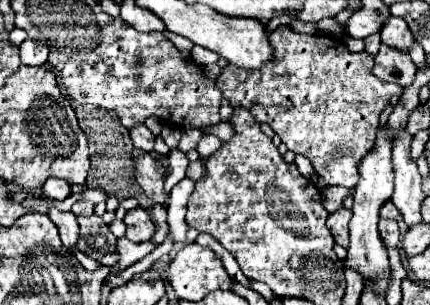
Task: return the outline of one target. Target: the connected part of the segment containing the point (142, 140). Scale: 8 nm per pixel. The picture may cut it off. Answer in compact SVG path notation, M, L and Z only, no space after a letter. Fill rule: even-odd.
M135 125L129 129L129 133L131 133L131 141L135 147L139 147L143 151L153 151L155 135L145 125Z

